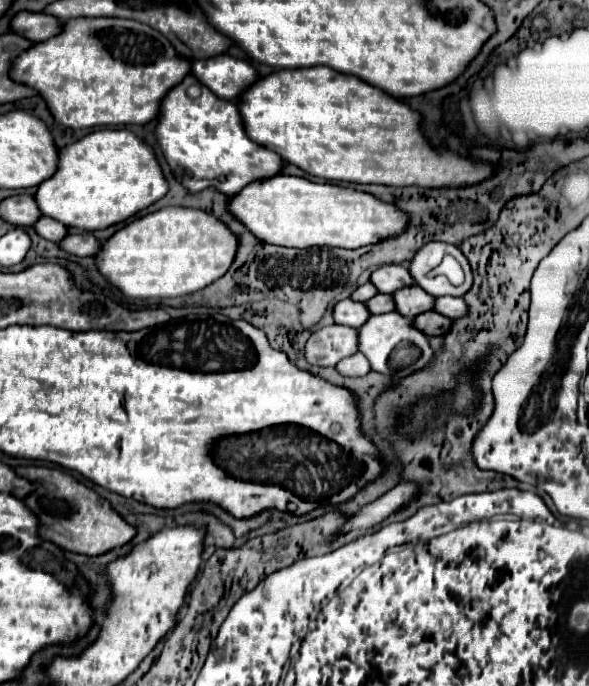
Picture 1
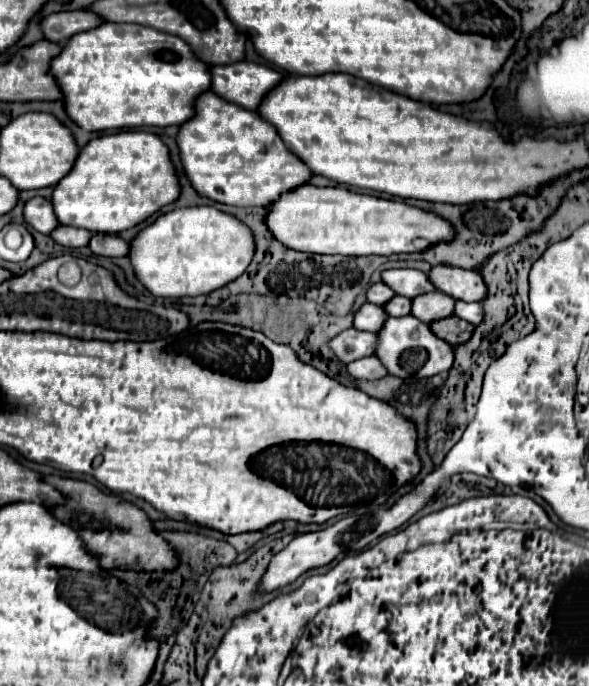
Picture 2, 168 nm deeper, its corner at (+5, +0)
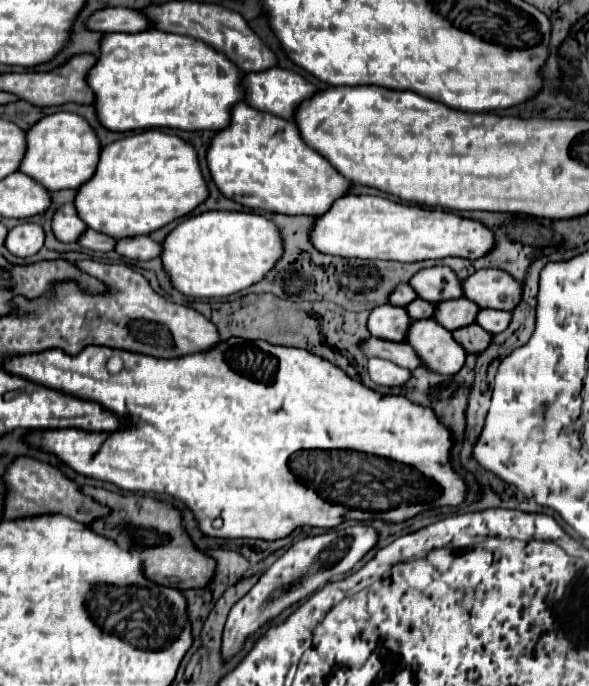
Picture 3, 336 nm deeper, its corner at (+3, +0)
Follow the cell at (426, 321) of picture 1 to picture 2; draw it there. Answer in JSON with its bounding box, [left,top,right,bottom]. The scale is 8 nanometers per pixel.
[430,315,474,347]

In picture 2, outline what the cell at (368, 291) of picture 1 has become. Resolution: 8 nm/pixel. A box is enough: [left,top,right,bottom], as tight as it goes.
[366,283,396,305]

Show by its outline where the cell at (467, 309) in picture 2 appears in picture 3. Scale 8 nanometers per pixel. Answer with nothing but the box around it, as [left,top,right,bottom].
[476,309,510,335]

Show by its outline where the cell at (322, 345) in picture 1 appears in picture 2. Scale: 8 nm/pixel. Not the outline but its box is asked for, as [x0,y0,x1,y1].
[330,327,378,363]

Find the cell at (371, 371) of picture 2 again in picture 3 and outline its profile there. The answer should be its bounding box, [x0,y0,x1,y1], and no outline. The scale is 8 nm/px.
[368,357,410,387]

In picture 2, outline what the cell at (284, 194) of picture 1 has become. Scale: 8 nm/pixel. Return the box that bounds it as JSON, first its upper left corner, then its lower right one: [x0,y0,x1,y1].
[266,185,456,255]

